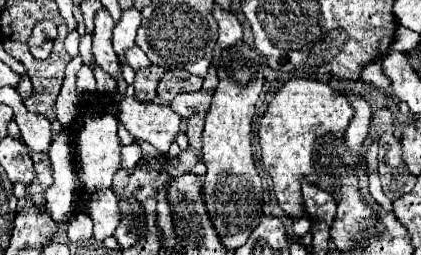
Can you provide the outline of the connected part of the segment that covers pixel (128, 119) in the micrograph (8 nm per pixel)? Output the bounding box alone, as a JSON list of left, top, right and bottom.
[121,98,181,159]

